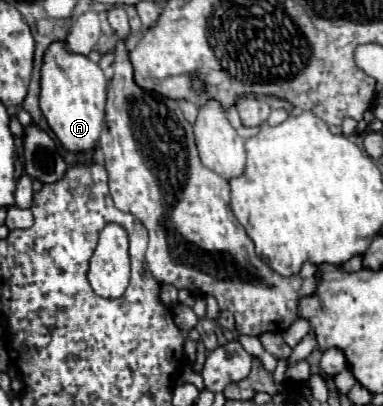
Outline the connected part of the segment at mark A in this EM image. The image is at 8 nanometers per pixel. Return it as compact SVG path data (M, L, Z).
M56 41L46 51L40 85L42 113L62 147L70 153L92 151L100 141L106 119L106 79L102 69L88 57L70 53L64 43Z

